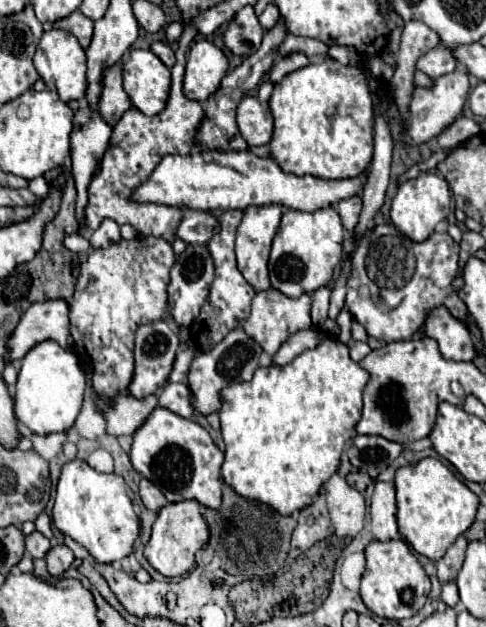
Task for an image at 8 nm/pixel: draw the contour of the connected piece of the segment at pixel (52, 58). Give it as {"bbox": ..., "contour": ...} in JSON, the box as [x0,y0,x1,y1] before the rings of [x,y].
{"bbox":[33,29,87,103],"contour":[[[49,29],[43,33],[37,53],[33,57],[35,61],[35,69],[39,71],[41,79],[45,81],[45,85],[51,91],[57,91],[61,101],[69,103],[69,101],[79,101],[85,97],[87,91],[87,57],[85,57],[85,49],[79,45],[79,41],[63,29]]]}

